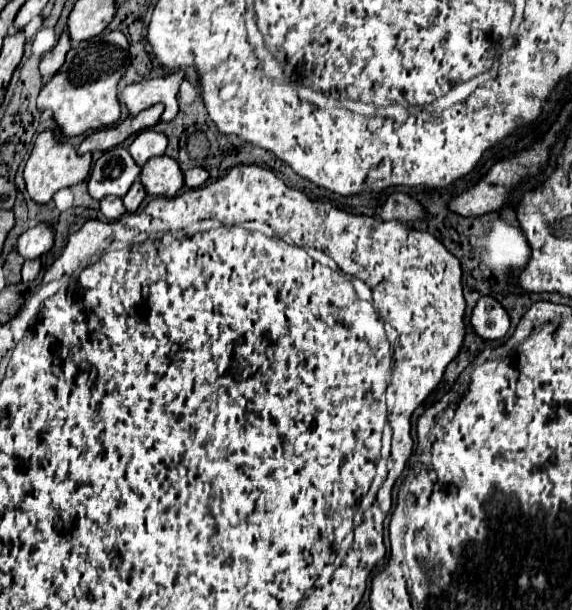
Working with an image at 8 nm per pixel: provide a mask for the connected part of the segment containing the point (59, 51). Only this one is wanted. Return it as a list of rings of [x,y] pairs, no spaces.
[[[64,31],[64,33],[58,37],[58,43],[54,45],[54,49],[50,49],[50,51],[42,57],[40,73],[42,73],[42,77],[44,77],[44,83],[50,81],[50,77],[62,67],[64,57],[66,57],[68,51],[70,51],[70,37],[68,37],[68,31]]]

